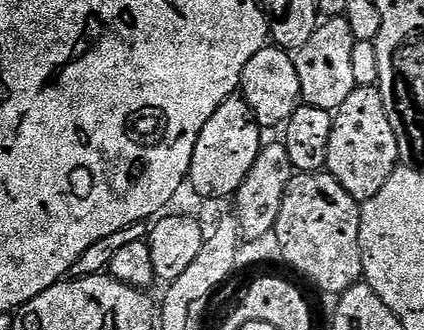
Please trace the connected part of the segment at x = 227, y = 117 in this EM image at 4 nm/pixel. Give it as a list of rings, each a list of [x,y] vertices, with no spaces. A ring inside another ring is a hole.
[[[242,94],[230,95],[227,100],[205,121],[201,133],[197,137],[197,145],[193,149],[189,187],[203,199],[223,199],[234,196],[235,190],[245,181],[249,169],[253,169],[253,161],[261,146],[259,140],[261,128],[251,115],[249,105]]]

